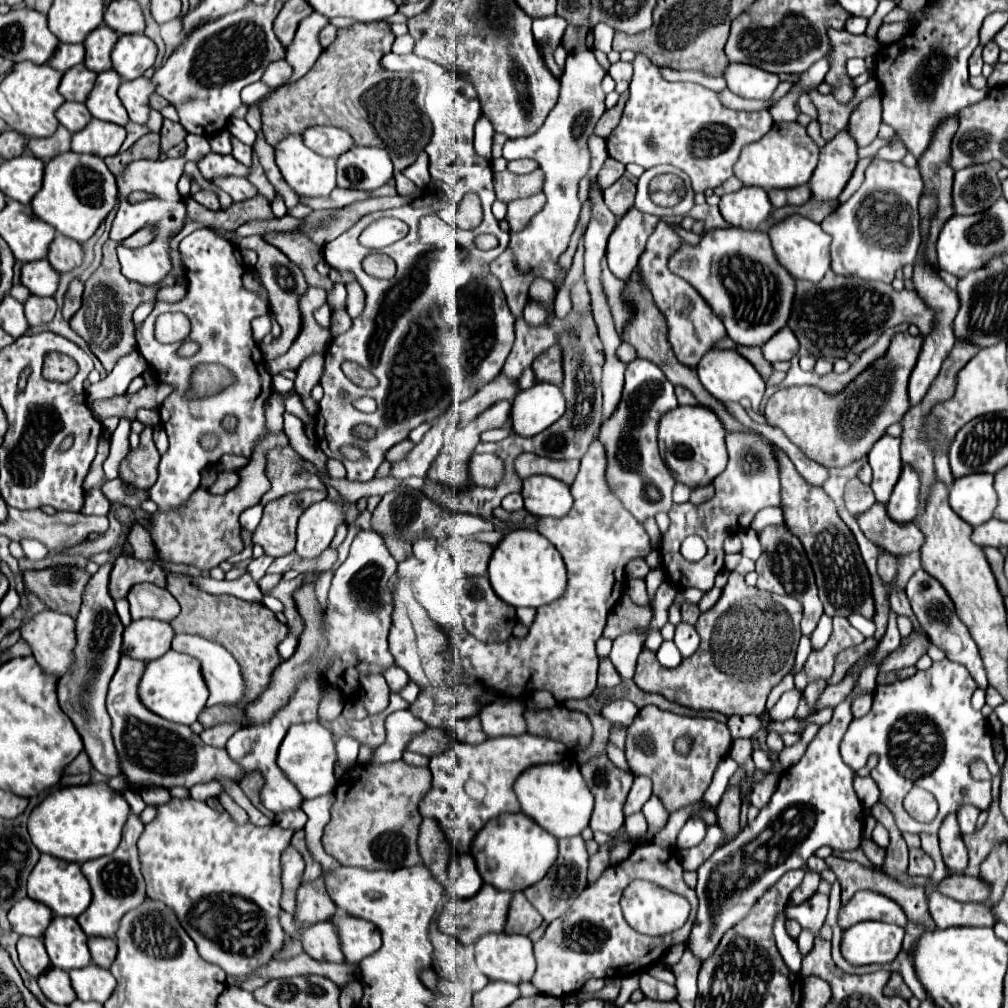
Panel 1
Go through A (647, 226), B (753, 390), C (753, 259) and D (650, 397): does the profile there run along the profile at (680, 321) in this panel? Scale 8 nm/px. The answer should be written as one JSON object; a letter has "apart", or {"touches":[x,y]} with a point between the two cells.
{"A":{"touches":[646,243]},"B":{"touches":[703,355]},"C":{"touches":[694,288]},"D":"apart"}

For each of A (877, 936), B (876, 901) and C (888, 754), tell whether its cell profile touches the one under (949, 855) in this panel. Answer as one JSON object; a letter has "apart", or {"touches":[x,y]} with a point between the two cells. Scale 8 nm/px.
{"A":"apart","B":"apart","C":{"touches":[944,819]}}

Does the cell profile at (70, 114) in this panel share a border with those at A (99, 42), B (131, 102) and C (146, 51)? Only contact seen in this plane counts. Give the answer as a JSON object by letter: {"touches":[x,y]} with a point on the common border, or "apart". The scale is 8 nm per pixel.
{"A":"apart","B":"apart","C":"apart"}

